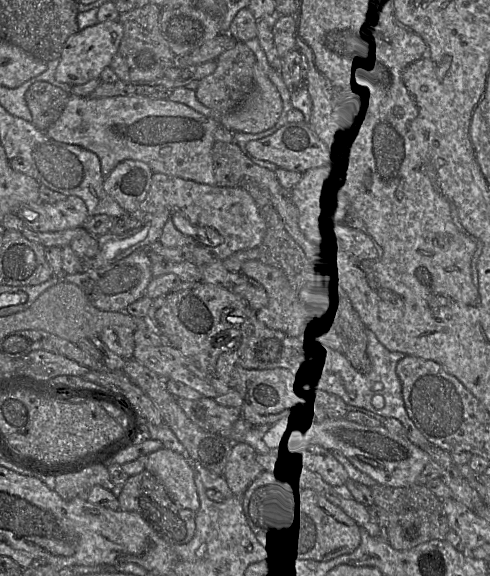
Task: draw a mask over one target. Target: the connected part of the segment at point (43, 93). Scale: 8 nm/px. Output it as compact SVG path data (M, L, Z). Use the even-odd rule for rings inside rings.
M47 82L33 84L25 94L27 106L32 115L32 124L46 133L62 114L70 95Z

